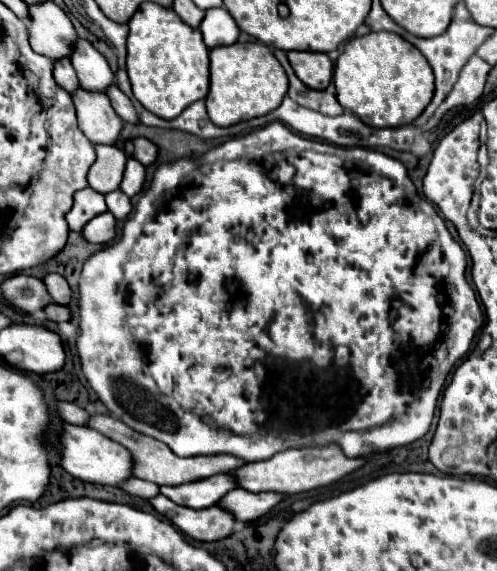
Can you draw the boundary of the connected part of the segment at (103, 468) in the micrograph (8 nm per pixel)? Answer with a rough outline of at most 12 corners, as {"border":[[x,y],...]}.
{"border":[[63,424],[59,466],[73,478],[119,486],[129,452],[103,434]]}

